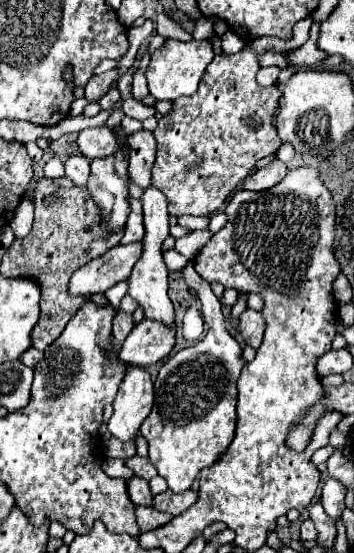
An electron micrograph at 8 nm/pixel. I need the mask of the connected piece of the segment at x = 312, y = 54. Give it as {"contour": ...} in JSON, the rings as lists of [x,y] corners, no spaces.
{"contour":[[[314,20],[314,22],[312,22],[312,30],[310,30],[310,38],[308,38],[308,42],[306,42],[304,46],[296,48],[294,52],[288,52],[290,64],[298,64],[298,66],[316,66],[316,64],[320,64],[322,60],[328,58],[326,52],[322,52],[322,50],[316,48],[318,26],[320,26],[320,24]]]}

